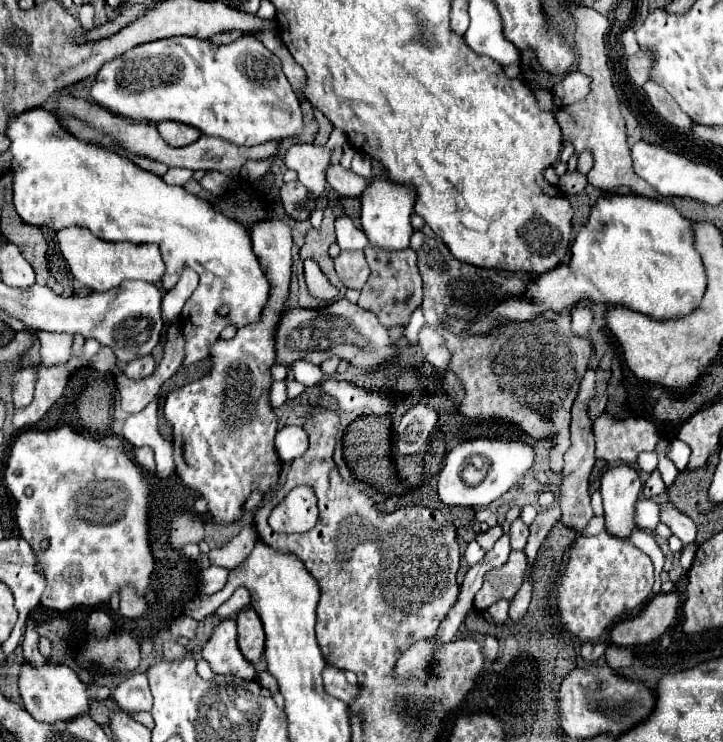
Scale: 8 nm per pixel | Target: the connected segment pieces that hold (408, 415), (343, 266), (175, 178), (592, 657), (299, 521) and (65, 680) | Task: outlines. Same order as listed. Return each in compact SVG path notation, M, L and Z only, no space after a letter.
M418 401L404 415L400 425L394 429L392 443L398 453L412 455L418 449L424 449L426 441L438 422L438 413L428 403Z
M340 251L340 255L334 259L334 265L340 281L350 289L362 289L362 285L370 277L364 251Z
M168 169L162 177L168 185L184 185L188 179L192 179L190 169Z
M598 641L598 643L584 643L580 649L580 657L584 661L596 661L600 655L604 655L606 651L606 643Z
M294 487L272 510L268 523L279 533L304 533L318 521L316 493L312 487Z
M28 663L20 665L20 695L24 701L24 709L42 723L56 723L56 721L70 721L72 717L84 715L90 711L92 701L104 701L110 697L108 687L86 685L80 677L66 665L50 665L46 663L40 669L30 667Z

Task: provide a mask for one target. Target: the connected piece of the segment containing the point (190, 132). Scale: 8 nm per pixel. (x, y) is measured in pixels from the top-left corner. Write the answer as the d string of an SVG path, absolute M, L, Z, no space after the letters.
M164 121L158 125L160 135L164 137L164 141L172 147L186 147L190 143L194 143L200 137L200 131L184 125L184 123L176 123L176 121Z

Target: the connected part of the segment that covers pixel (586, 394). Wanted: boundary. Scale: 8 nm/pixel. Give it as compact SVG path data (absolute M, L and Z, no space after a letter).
M588 369L588 373L584 375L580 389L578 389L578 397L572 405L572 423L570 423L570 433L572 433L572 445L570 449L564 453L564 469L562 469L562 485L560 485L560 495L558 495L558 503L562 509L562 523L572 527L576 533L582 533L584 527L588 525L588 521L594 517L592 513L592 505L590 505L590 493L588 493L588 477L590 471L594 467L594 435L592 435L592 421L588 417L588 403L590 399L596 395L596 373L592 369Z

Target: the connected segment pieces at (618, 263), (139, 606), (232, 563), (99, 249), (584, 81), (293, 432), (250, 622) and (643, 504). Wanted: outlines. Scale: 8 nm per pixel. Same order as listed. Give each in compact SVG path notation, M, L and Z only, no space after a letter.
M606 195L598 199L592 207L590 219L584 225L584 231L578 233L572 245L572 259L567 264L560 264L542 275L534 275L530 285L524 287L520 295L512 295L498 303L486 317L478 317L476 321L460 321L458 317L444 317L442 325L452 333L488 333L494 327L524 323L544 315L548 309L556 313L564 313L574 309L580 301L588 301L590 305L606 305L606 307L626 307L636 313L644 313L652 319L680 319L686 313L692 313L700 307L706 289L706 273L702 259L694 247L694 229L688 219L684 219L672 203L654 201L638 195Z
M128 583L126 587L122 587L120 589L120 613L124 617L134 619L134 617L140 617L144 611L146 611L146 601L144 597L138 597L134 585Z
M248 525L226 547L208 551L208 561L210 561L210 565L234 569L248 557L254 543L256 543L256 529L254 529L254 525Z
M66 227L56 233L60 251L70 265L72 275L92 291L108 291L126 279L142 279L148 283L162 283L164 261L156 245L132 245L132 243L110 243L94 237L84 227Z
M572 71L554 87L554 101L556 105L564 107L584 99L588 93L590 93L590 77L580 71Z
M298 425L282 427L274 437L274 445L276 445L276 455L282 461L292 461L306 451L306 433Z
M246 607L238 613L236 623L238 647L240 647L242 655L246 657L246 661L250 661L254 665L260 659L260 655L264 653L262 621L260 621L260 617L256 615L256 611L252 607Z
M642 499L636 505L636 525L644 531L654 531L660 523L660 505L648 499Z

